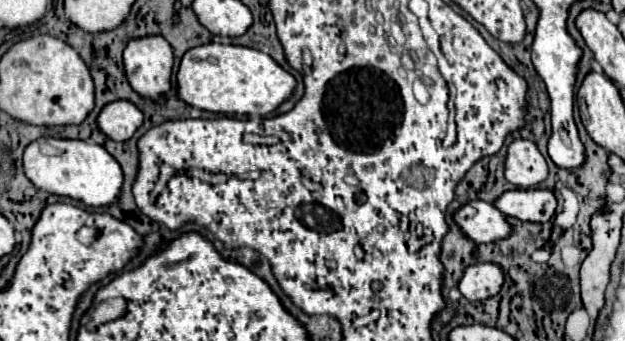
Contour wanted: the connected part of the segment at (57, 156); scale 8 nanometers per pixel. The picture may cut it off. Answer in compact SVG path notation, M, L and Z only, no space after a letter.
M43 137L29 143L23 153L23 169L25 177L35 187L47 193L79 199L91 207L115 203L123 183L123 171L119 163L101 145L81 139Z

